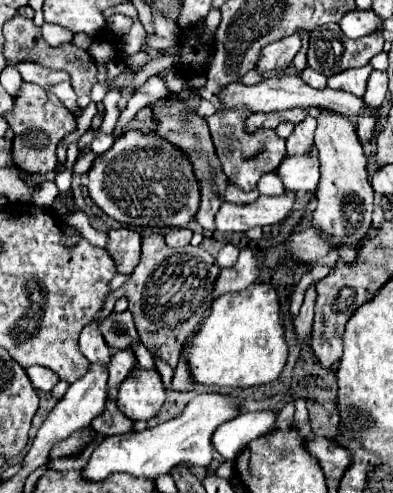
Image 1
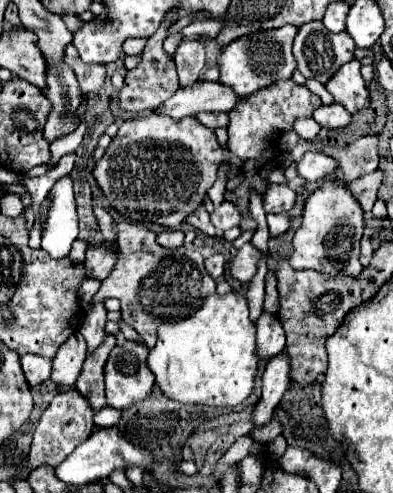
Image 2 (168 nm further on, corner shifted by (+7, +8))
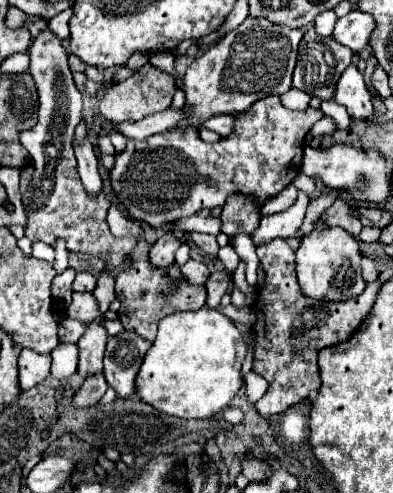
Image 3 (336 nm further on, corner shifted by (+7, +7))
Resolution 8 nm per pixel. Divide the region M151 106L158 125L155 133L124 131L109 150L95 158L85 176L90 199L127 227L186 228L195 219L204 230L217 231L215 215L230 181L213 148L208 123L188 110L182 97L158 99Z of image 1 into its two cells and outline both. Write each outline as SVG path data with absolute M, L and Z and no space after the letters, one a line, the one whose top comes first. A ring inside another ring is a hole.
M182 97L162 98L151 103L153 107L153 115L156 117L157 129L155 131L158 136L171 141L176 147L180 147L182 153L191 161L195 175L200 183L201 202L195 220L198 224L208 231L215 232L215 215L224 200L224 191L229 186L229 179L221 168L221 162L213 148L212 138L209 136L208 123L204 118L188 110L188 106Z
M145 130L124 131L109 150L97 155L85 182L90 199L127 227L186 228L201 202L200 183L188 157L171 141Z

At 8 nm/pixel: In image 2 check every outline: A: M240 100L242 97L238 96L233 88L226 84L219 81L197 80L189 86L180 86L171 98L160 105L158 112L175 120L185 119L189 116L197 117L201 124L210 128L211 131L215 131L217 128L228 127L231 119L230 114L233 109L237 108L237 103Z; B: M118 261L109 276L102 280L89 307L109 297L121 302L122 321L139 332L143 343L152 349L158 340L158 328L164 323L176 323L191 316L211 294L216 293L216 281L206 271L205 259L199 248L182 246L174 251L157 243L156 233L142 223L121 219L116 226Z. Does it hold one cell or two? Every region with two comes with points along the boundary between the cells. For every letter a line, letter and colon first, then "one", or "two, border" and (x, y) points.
A: two, border (229, 114), (225, 111), (201, 111), (197, 116)
B: one

